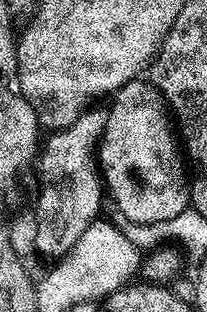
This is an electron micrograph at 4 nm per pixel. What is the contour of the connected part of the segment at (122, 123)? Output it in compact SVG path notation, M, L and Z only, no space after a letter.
M137 78L131 83L126 83L122 89L115 92L110 100L112 103L111 107L106 108L107 120L103 137L99 141L97 162L102 182L110 198L111 195L115 198L114 206L125 217L130 221L141 223L169 221L170 218L177 217L189 207L189 175L185 170L181 143L177 138L177 131L173 126L167 101L163 94L155 88L154 82L143 82L142 78Z

